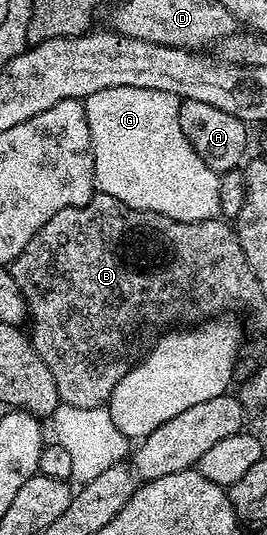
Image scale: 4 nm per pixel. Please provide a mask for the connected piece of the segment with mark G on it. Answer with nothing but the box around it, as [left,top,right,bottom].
[83,86,221,222]

